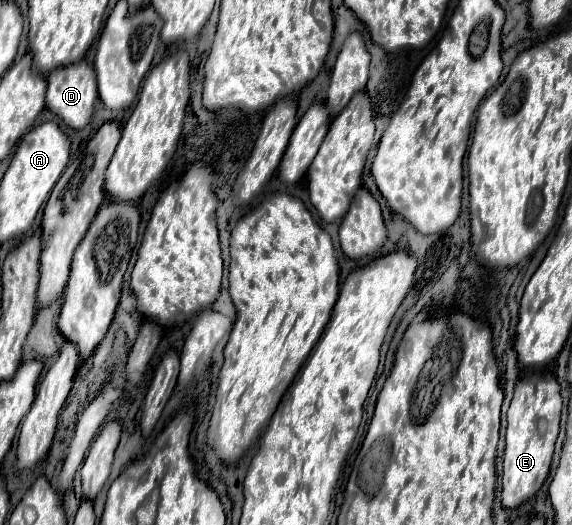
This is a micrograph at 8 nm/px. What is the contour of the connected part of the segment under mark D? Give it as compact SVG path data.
M87 61L71 63L71 67L57 67L47 75L47 107L59 115L69 127L83 129L91 115L93 115L93 103L97 99L97 79L95 71Z

